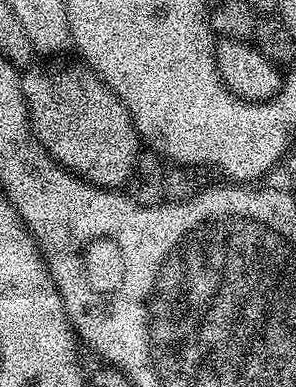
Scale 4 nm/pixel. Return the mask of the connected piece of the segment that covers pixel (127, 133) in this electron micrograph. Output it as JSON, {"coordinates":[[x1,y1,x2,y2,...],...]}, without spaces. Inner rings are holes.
{"coordinates":[[49,57,24,68,21,84,33,137,40,141,43,149,47,149,55,162,80,179,86,179,97,187,124,188,129,182,129,174,139,154,139,136,133,127,133,118,121,104,119,96,90,67,80,62,64,63,61,59,64,58]]}

